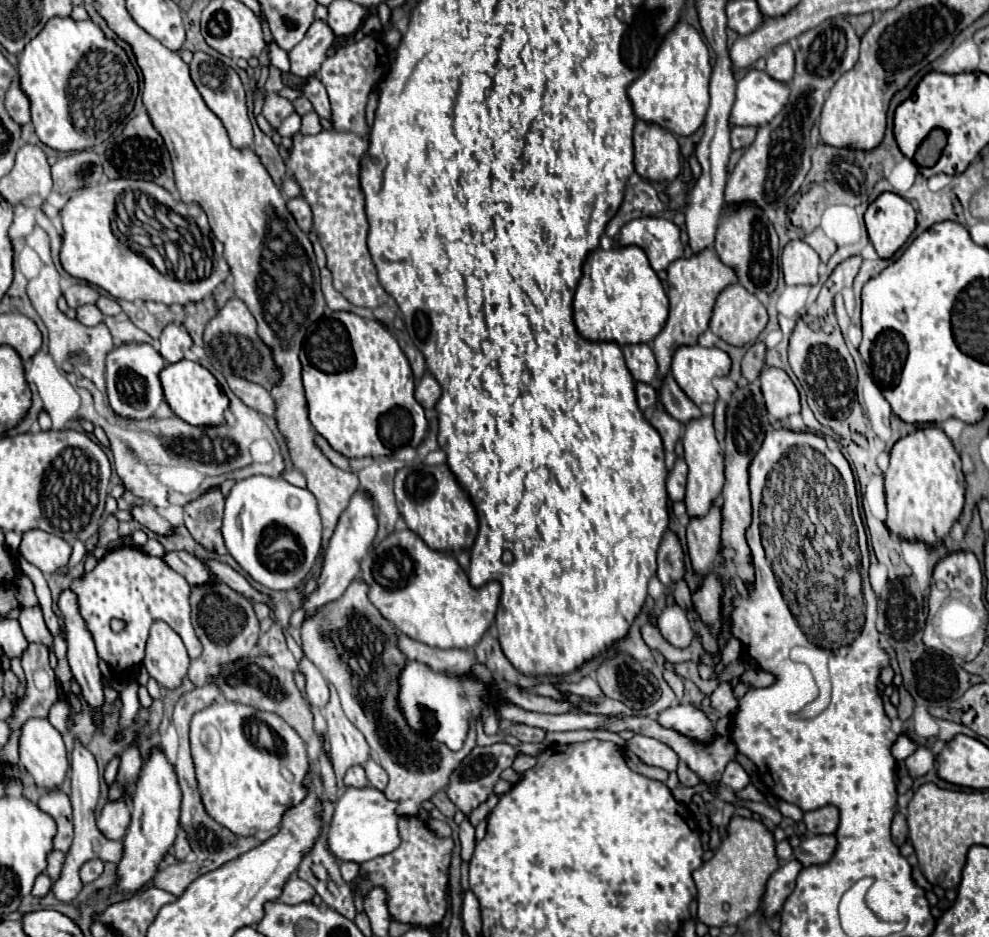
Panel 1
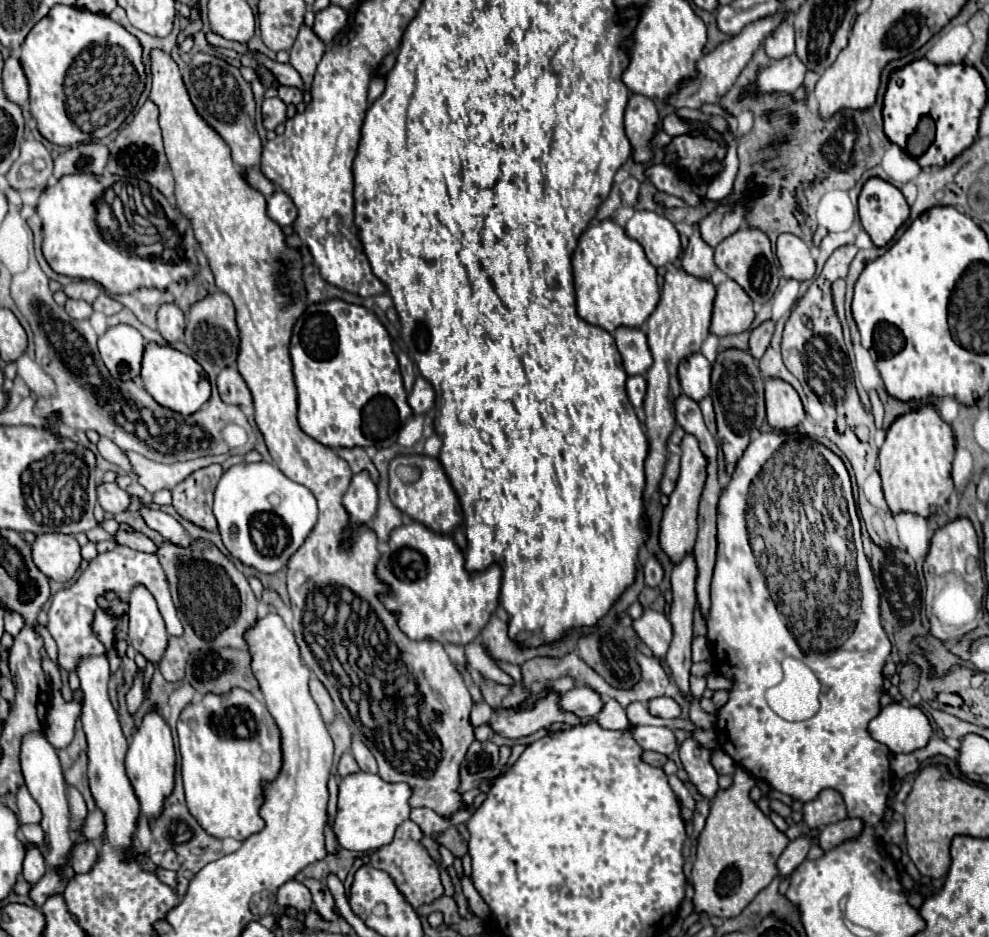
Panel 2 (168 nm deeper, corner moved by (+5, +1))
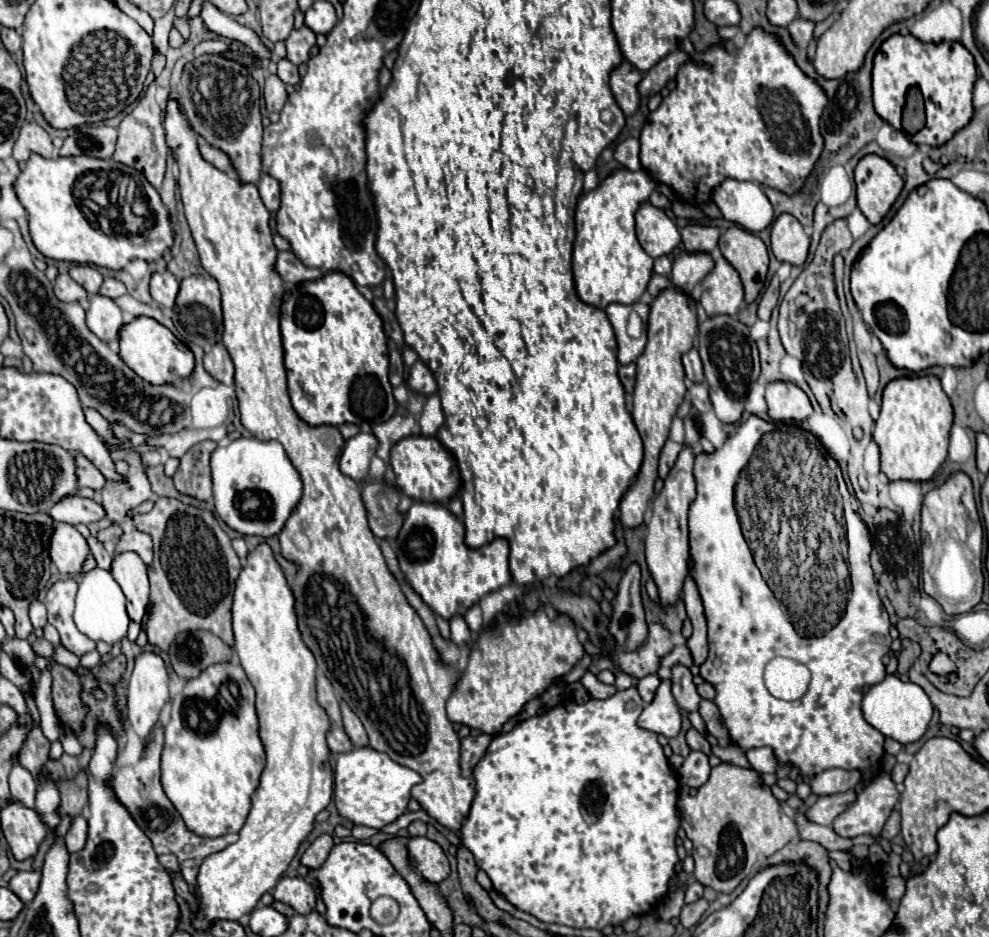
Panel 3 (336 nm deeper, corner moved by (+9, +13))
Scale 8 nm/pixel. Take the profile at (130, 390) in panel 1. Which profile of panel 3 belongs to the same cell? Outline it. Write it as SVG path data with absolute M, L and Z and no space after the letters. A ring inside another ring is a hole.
M94 295L90 299L90 309L86 311L86 323L88 329L104 343L118 341L120 329L124 327L120 307L112 299L100 295Z

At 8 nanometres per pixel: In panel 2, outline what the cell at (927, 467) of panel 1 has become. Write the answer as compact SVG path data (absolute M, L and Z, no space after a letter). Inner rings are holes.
M922 405L892 421L880 449L880 477L886 503L892 513L912 511L922 517L932 515L944 505L954 489L952 485L954 433L952 427L938 415L934 405Z

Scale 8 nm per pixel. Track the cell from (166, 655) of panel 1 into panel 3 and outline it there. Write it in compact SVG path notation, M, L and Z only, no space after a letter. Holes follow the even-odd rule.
M136 553L116 555L112 561L112 577L126 595L128 617L134 623L142 623L144 613L150 605L150 581L146 565Z

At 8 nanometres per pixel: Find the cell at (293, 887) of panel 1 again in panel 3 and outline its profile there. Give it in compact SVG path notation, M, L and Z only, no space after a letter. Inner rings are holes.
M282 877L272 889L276 901L290 905L296 913L310 913L316 907L316 895L312 885L302 877Z

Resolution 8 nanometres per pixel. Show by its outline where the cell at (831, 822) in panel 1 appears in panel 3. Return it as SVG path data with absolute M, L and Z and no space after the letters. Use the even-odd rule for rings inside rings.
M826 769L826 771L818 773L810 781L810 787L812 787L814 795L826 797L826 795L836 795L836 793L846 793L846 791L854 789L858 781L860 781L860 773L858 771Z

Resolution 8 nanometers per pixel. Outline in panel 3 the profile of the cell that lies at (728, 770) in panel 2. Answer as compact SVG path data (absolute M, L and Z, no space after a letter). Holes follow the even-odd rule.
M690 729L686 733L686 741L690 745L690 749L696 749L696 751L702 751L706 755L712 755L712 745L706 741L706 737L702 733L698 733L696 729Z

